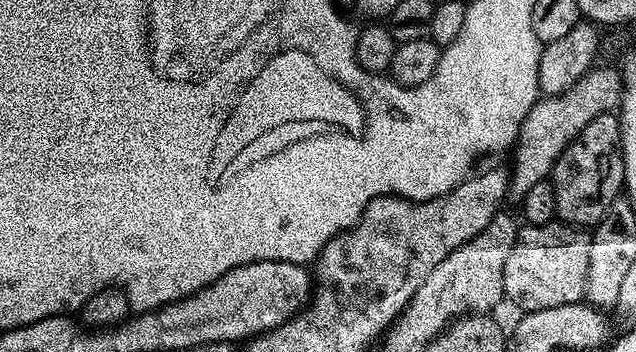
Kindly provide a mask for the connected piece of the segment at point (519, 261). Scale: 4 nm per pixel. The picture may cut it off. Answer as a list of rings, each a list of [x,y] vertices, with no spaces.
[[[561,221],[544,223],[541,227],[525,225],[518,230],[515,249],[511,249],[511,257],[507,257],[507,265],[503,269],[503,285],[505,299],[518,307],[518,312],[538,311],[539,309],[555,309],[555,305],[571,305],[585,299],[587,285],[587,267],[591,265],[590,236],[584,230]]]

